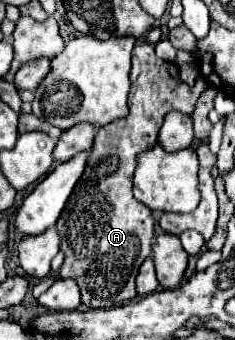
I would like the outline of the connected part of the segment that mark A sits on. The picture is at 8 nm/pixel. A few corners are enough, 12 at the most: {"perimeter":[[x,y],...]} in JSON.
{"perimeter":[[135,45],[129,115],[97,131],[57,219],[91,309],[137,297],[155,217],[131,191],[163,117],[209,87]]}

